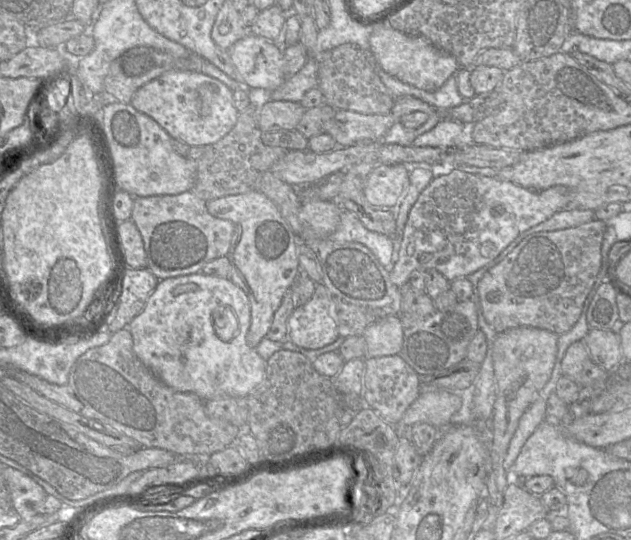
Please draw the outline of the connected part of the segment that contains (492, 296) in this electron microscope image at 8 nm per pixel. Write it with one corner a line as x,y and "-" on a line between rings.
594,219
577,227
537,232
526,237
478,283
484,318
497,332
516,327
546,329
558,335
578,321
584,301
601,268
606,221

